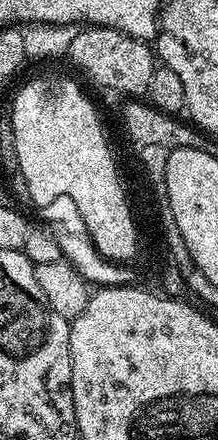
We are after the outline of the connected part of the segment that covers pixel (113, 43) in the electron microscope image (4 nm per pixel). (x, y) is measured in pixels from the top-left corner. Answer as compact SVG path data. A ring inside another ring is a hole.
M82 27L72 39L68 61L92 84L99 85L102 89L111 89L114 93L127 93L125 96L130 99L138 99L149 94L156 68L156 53L147 42L130 37L118 29Z

